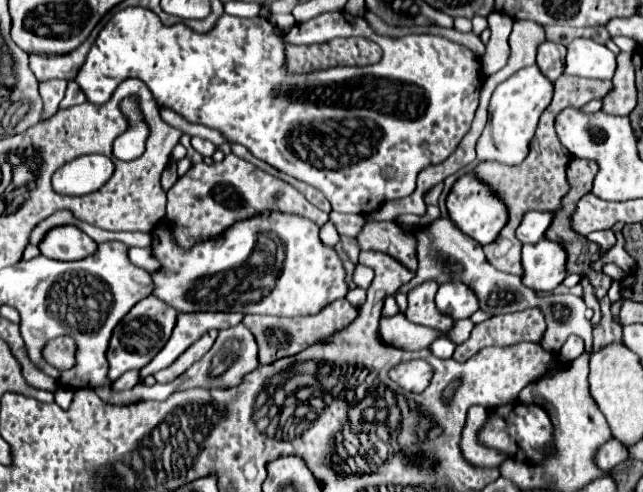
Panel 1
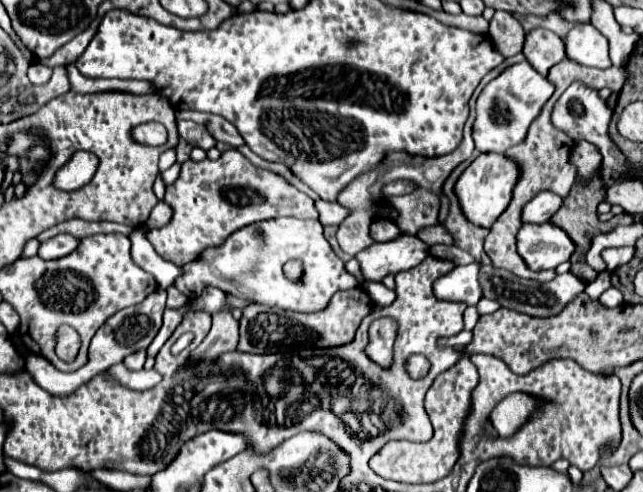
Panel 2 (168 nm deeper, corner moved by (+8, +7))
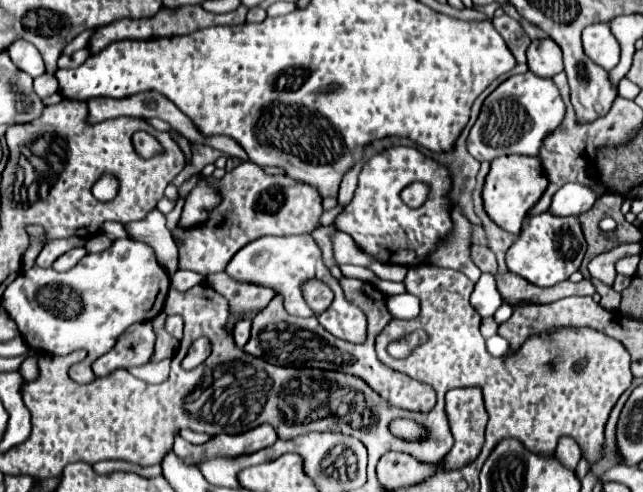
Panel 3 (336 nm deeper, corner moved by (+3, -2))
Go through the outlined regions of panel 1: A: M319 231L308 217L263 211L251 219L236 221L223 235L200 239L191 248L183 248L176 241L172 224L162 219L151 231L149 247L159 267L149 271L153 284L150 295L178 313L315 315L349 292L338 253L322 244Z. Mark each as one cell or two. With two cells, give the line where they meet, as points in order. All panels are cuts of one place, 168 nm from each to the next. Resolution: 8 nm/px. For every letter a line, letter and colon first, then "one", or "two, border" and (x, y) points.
A: one

